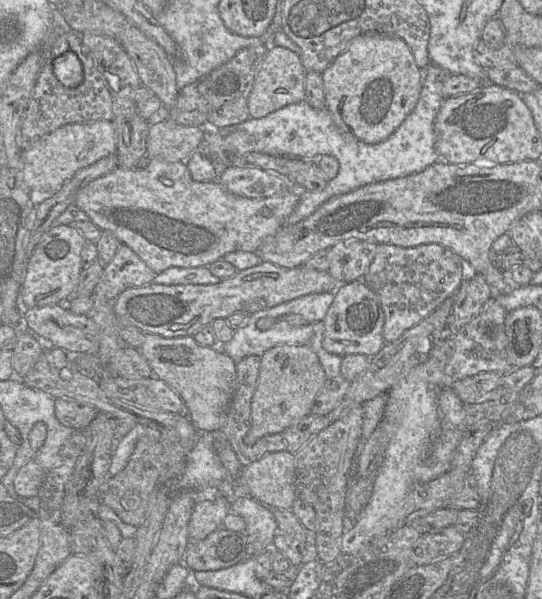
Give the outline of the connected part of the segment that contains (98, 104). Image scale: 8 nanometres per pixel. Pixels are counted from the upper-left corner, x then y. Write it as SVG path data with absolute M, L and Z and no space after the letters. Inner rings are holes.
M71 29L54 41L50 50L49 46L41 46L40 52L42 51L44 65L30 95L20 128L22 149L29 148L45 135L64 125L90 123L98 120L112 121L114 118L111 94L105 86L93 57L83 51L83 41L80 38L80 34ZM68 50L74 52L83 65L83 79L78 86L73 88L63 86L56 78L52 68L52 62Z

